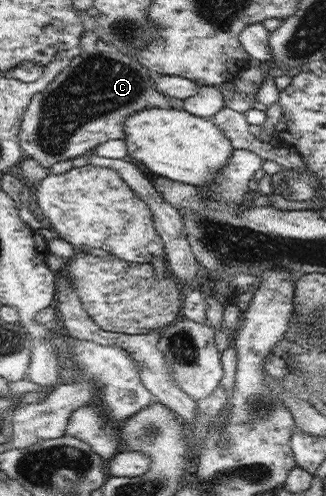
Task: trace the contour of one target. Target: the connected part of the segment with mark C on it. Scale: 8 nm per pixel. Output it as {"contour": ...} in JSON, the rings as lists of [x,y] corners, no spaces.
{"contour":[[[84,31],[79,41],[82,52],[44,90],[32,96],[22,114],[20,147],[25,157],[32,157],[46,168],[60,160],[88,155],[107,140],[124,139],[126,118],[140,110],[177,105],[174,98],[156,89],[155,74],[118,49],[112,53],[98,52],[98,41],[94,31]]]}

